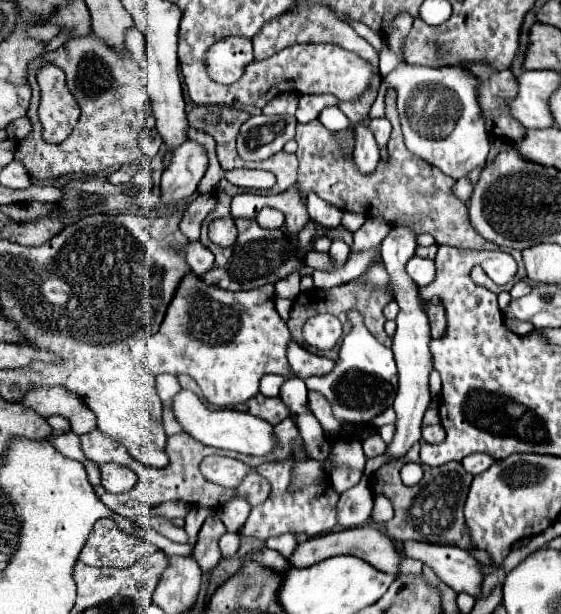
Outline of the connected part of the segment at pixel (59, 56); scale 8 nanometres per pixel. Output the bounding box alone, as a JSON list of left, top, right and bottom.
[16,32,150,178]

